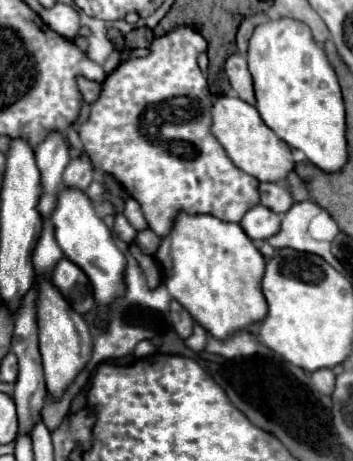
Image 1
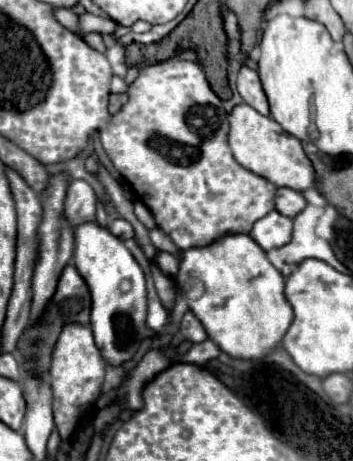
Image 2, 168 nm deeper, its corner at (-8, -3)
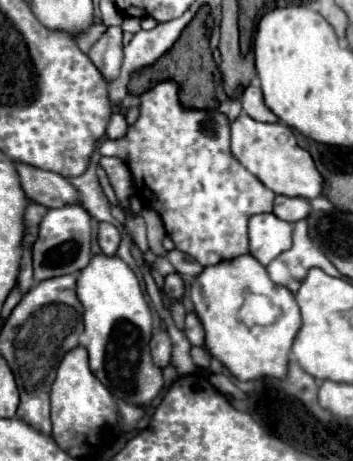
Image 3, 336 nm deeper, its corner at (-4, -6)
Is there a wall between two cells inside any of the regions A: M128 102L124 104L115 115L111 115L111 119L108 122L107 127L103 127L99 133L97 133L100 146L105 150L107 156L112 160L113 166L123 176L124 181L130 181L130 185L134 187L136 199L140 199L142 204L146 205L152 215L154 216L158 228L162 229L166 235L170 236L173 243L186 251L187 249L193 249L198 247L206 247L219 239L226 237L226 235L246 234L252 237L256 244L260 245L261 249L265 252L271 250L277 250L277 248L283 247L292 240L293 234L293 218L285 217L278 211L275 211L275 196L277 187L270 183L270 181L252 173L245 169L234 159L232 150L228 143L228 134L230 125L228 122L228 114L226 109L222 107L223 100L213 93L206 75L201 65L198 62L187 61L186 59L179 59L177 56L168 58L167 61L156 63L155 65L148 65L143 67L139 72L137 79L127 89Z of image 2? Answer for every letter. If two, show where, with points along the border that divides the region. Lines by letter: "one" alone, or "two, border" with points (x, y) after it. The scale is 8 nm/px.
A: two, border (274, 210), (264, 214), (251, 227), (249, 233)

